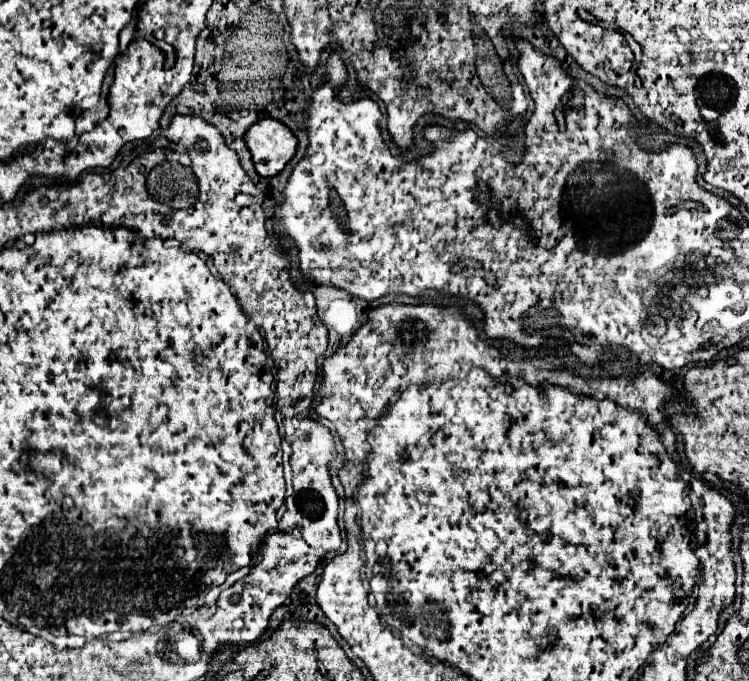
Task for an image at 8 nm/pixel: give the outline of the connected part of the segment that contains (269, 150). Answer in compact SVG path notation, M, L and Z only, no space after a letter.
M268 117L256 121L244 133L244 143L252 153L252 161L260 177L280 173L296 151L296 137L292 131L284 123Z

